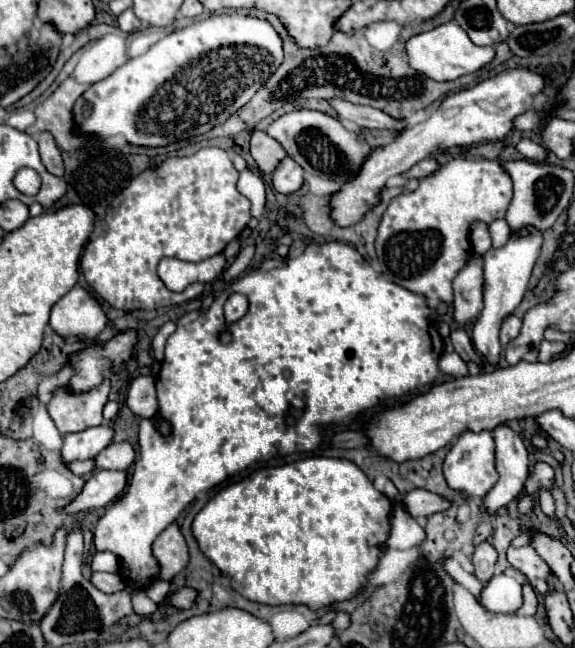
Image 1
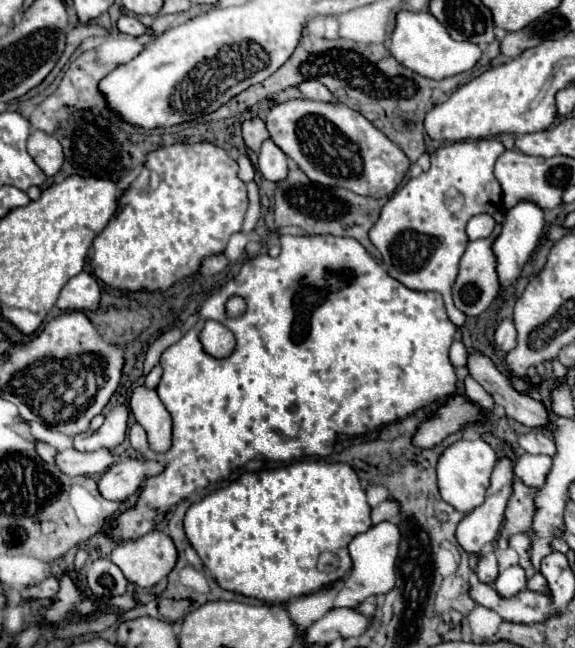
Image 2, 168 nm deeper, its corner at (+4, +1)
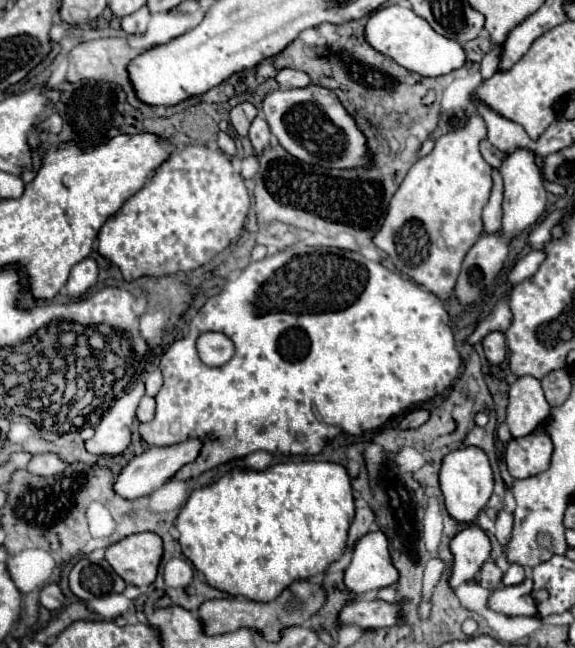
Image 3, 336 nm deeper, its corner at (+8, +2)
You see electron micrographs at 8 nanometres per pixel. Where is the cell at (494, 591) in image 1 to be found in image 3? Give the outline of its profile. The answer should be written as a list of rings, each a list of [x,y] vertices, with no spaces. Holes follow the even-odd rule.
[[[513,563],[513,565],[509,567],[509,571],[505,573],[505,577],[503,577],[503,585],[519,585],[523,579],[525,579],[525,571],[523,571],[523,567]]]

